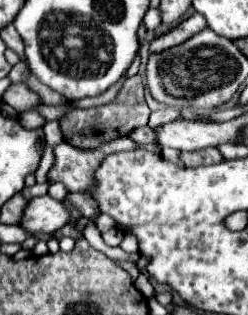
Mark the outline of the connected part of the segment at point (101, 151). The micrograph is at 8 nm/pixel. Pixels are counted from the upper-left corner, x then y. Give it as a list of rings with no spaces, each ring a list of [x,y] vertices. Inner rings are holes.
[[[129,136],[115,138],[95,150],[77,150],[67,142],[55,146],[55,162],[47,174],[47,182],[63,182],[69,192],[87,192],[93,184],[93,172],[111,152],[137,150],[139,144]]]

